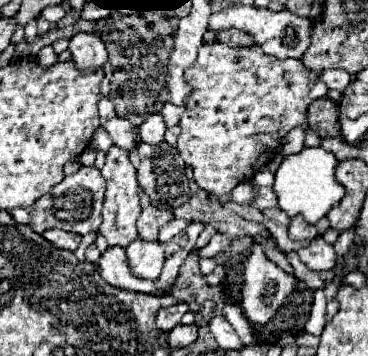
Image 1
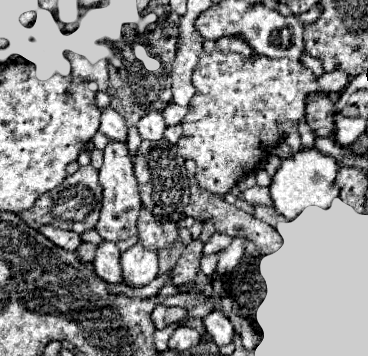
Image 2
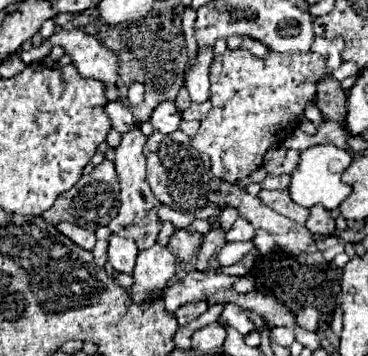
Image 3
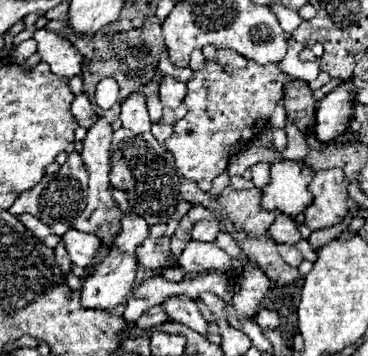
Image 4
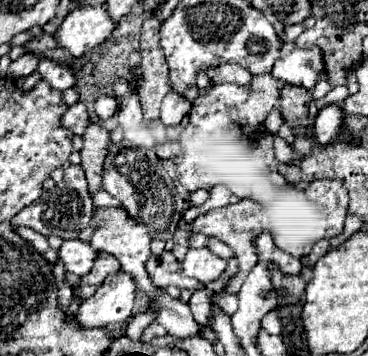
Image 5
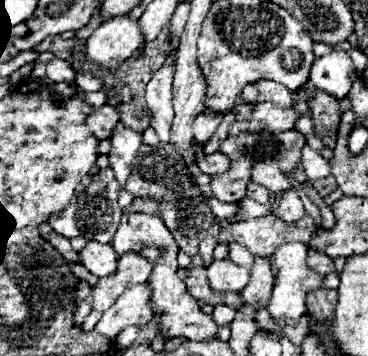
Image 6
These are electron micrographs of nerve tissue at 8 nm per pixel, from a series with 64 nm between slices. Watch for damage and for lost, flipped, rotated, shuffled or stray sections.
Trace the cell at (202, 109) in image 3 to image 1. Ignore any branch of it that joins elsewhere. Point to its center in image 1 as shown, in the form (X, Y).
(171, 113)

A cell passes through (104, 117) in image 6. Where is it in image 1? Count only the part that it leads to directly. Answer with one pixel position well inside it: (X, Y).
(122, 131)

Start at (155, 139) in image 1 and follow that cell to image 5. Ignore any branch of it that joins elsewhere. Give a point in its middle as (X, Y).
(130, 118)

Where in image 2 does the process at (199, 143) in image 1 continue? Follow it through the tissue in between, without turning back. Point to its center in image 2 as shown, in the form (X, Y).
(242, 106)

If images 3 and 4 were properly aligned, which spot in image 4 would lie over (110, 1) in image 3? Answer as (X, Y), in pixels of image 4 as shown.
(88, 0)

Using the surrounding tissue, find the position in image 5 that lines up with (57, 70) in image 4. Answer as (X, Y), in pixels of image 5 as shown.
(58, 83)

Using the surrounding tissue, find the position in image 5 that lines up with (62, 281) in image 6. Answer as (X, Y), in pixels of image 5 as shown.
(34, 278)

